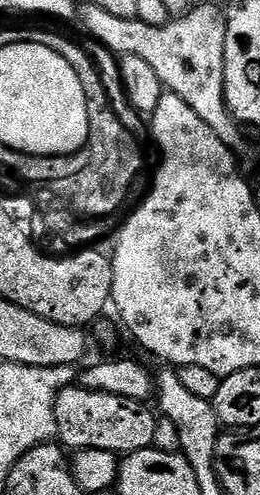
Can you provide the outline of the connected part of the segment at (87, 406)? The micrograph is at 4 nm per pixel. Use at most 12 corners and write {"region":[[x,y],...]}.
{"region":[[72,384],[57,396],[58,441],[117,456],[150,450],[142,402]]}

